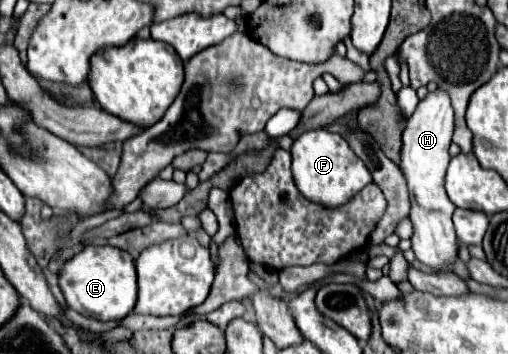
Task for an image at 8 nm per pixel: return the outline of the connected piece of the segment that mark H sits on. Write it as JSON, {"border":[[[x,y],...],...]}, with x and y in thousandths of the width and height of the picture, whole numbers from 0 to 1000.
{"border":[[[858,249],[827,282],[815,322],[799,339],[799,367],[791,379],[791,458],[787,475],[803,508],[803,537],[811,559],[807,621],[815,633],[811,706],[819,729],[850,757],[854,768],[890,768],[890,746],[902,729],[902,672],[890,638],[894,576],[878,554],[874,497],[886,458],[886,401],[894,379],[894,305],[886,294],[882,260]]]}

